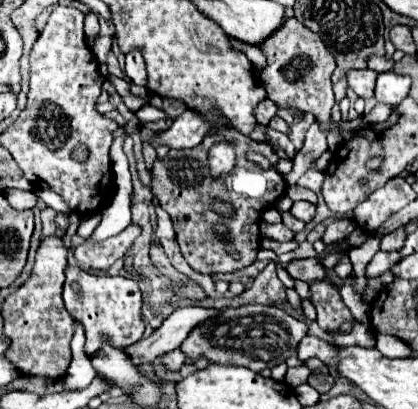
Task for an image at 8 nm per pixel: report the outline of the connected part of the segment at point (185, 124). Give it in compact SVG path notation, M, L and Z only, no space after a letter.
M185 112L167 130L153 134L149 138L149 144L153 148L157 148L157 146L195 148L197 144L201 144L203 136L209 130L211 130L211 126L203 118L199 118L197 112Z

